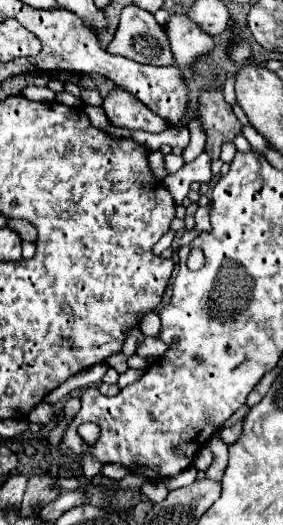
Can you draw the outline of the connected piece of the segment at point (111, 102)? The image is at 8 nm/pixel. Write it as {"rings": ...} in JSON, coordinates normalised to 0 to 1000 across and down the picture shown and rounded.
{"rings":[[[438,170],[396,173],[367,189],[360,204],[367,204],[382,230],[417,246],[565,253],[594,242],[594,234],[572,223],[537,215],[523,204],[509,204],[509,196],[473,189],[473,181],[459,181]]]}

